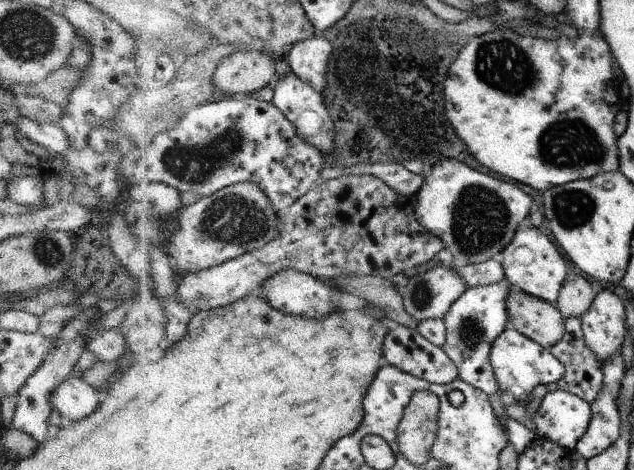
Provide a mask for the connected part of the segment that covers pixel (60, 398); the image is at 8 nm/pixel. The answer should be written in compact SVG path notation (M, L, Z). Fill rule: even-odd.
M65 378L51 397L51 407L67 421L79 421L91 415L99 407L97 388L85 383L82 378Z

